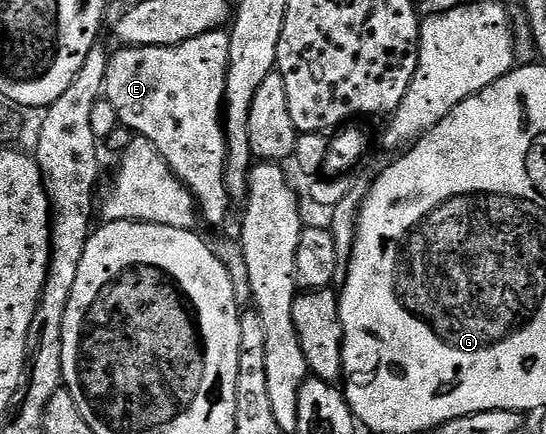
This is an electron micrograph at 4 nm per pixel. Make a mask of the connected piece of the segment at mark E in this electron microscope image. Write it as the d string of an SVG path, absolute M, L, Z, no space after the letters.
M224 29L212 30L203 36L195 36L191 40L181 42L177 46L131 46L121 48L117 55L110 57L107 64L107 76L105 77L105 88L103 91L104 101L111 104L117 113L117 121L120 125L132 130L138 138L145 138L163 156L163 160L171 168L171 172L178 178L184 186L189 187L193 194L193 199L197 201L197 209L200 217L205 218L211 225L217 226L229 214L231 199L225 187L225 157L227 148L225 147L225 128L223 125L223 103L225 101L225 81L227 80L229 52L229 34Z

